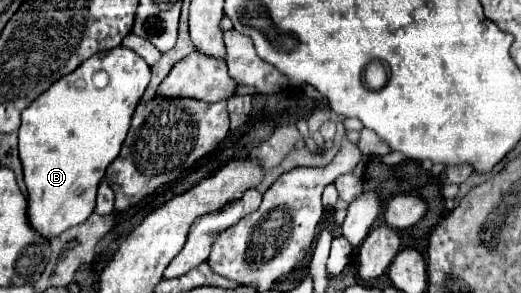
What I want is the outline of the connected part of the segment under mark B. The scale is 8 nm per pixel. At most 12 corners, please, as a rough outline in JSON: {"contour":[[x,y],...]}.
{"contour":[[94,54],[22,112],[28,218],[94,212],[150,66]]}

